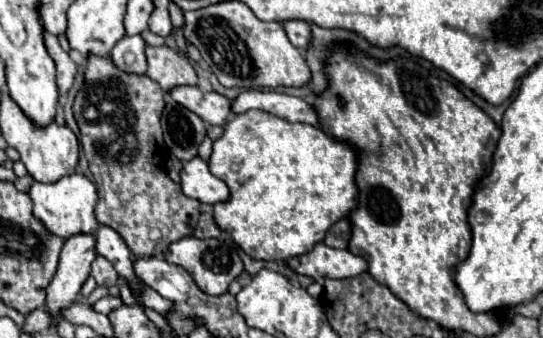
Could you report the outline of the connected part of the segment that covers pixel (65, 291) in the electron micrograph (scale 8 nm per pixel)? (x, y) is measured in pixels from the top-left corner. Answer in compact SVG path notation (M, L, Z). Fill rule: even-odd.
M76 235L64 243L58 269L50 285L46 287L46 313L58 319L66 307L70 307L90 275L90 265L96 259L92 235Z

